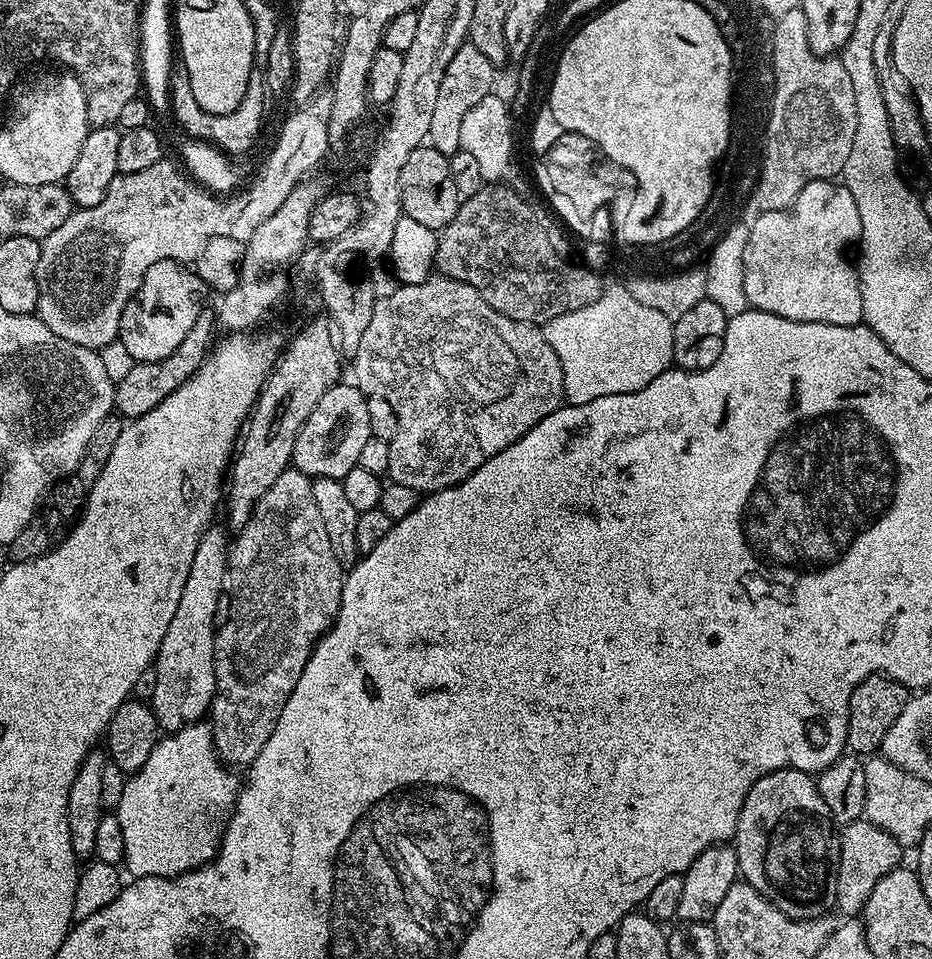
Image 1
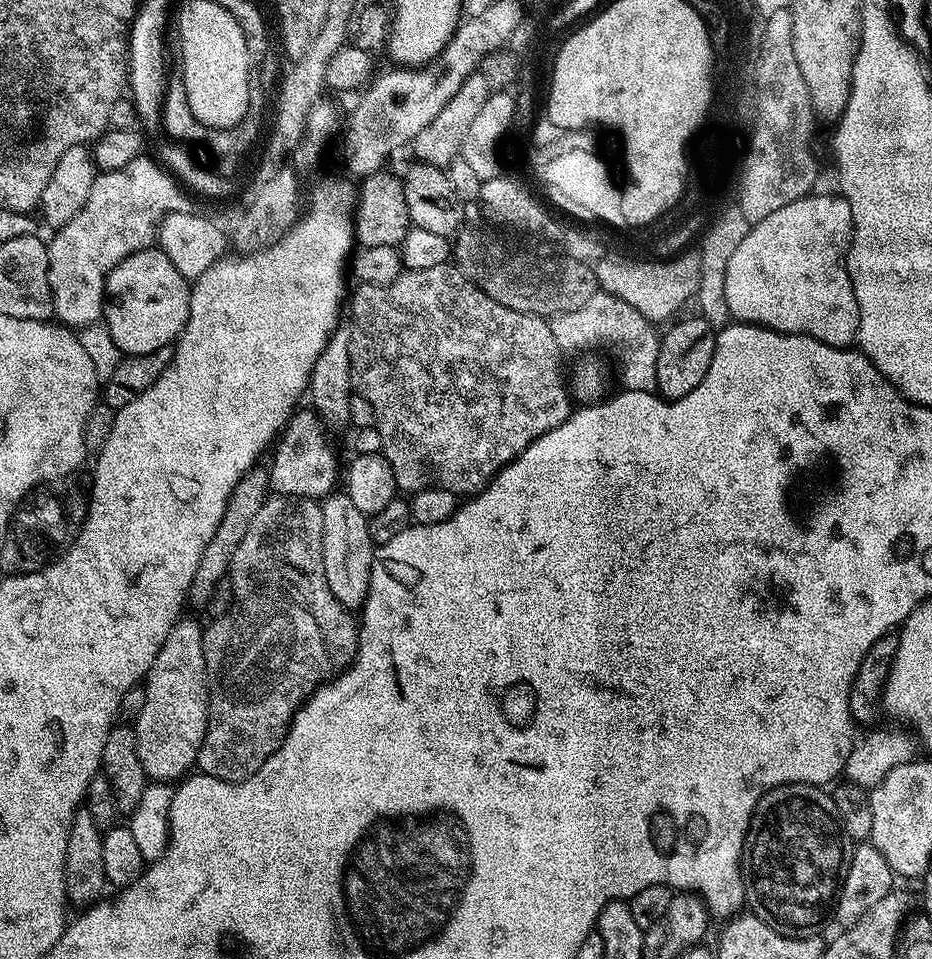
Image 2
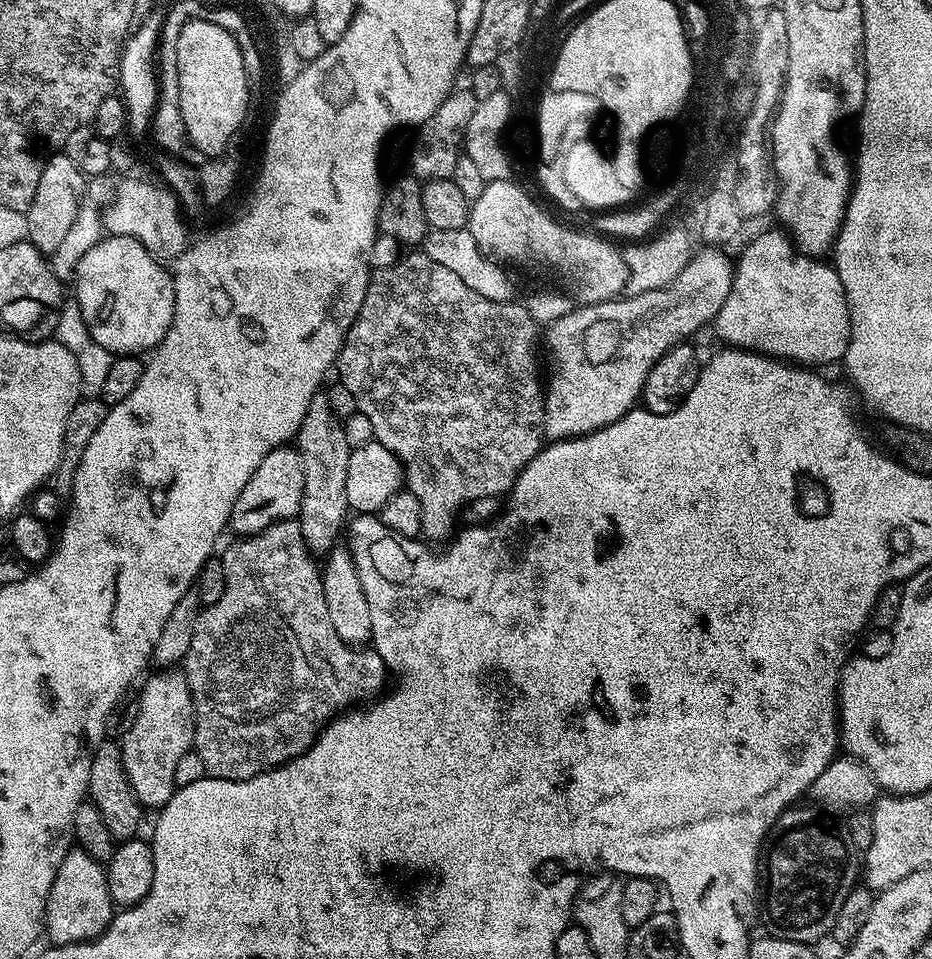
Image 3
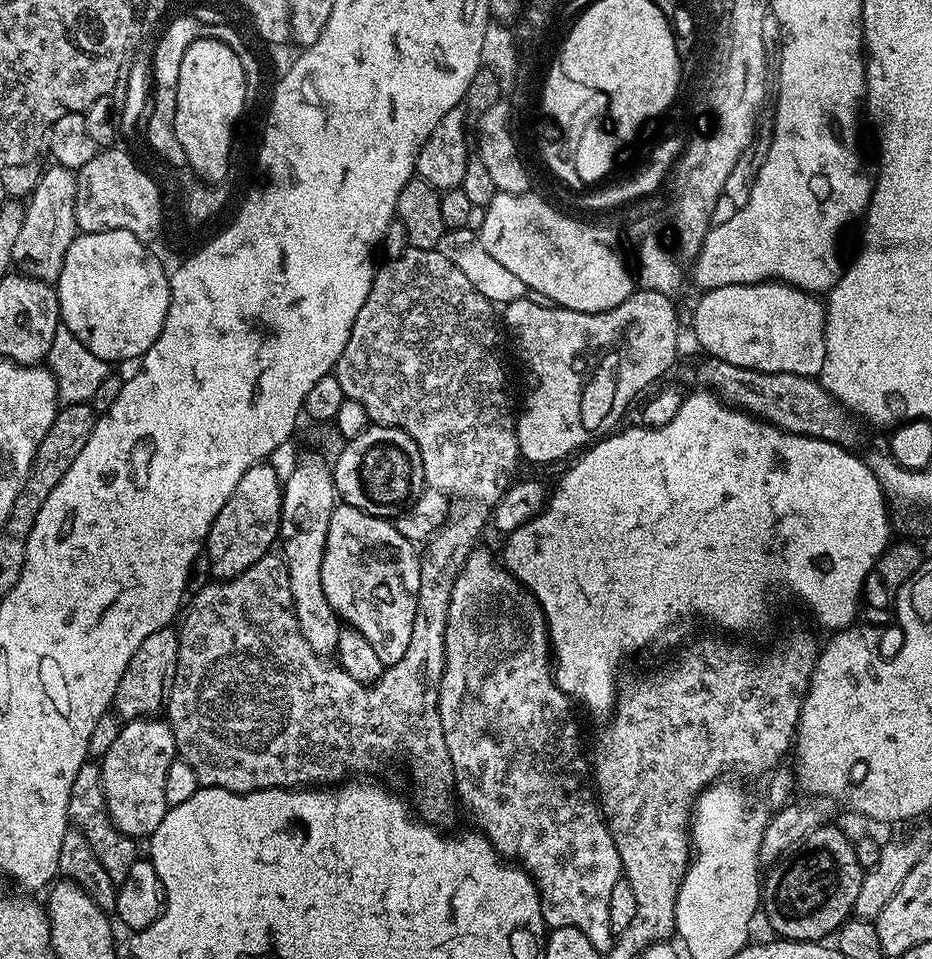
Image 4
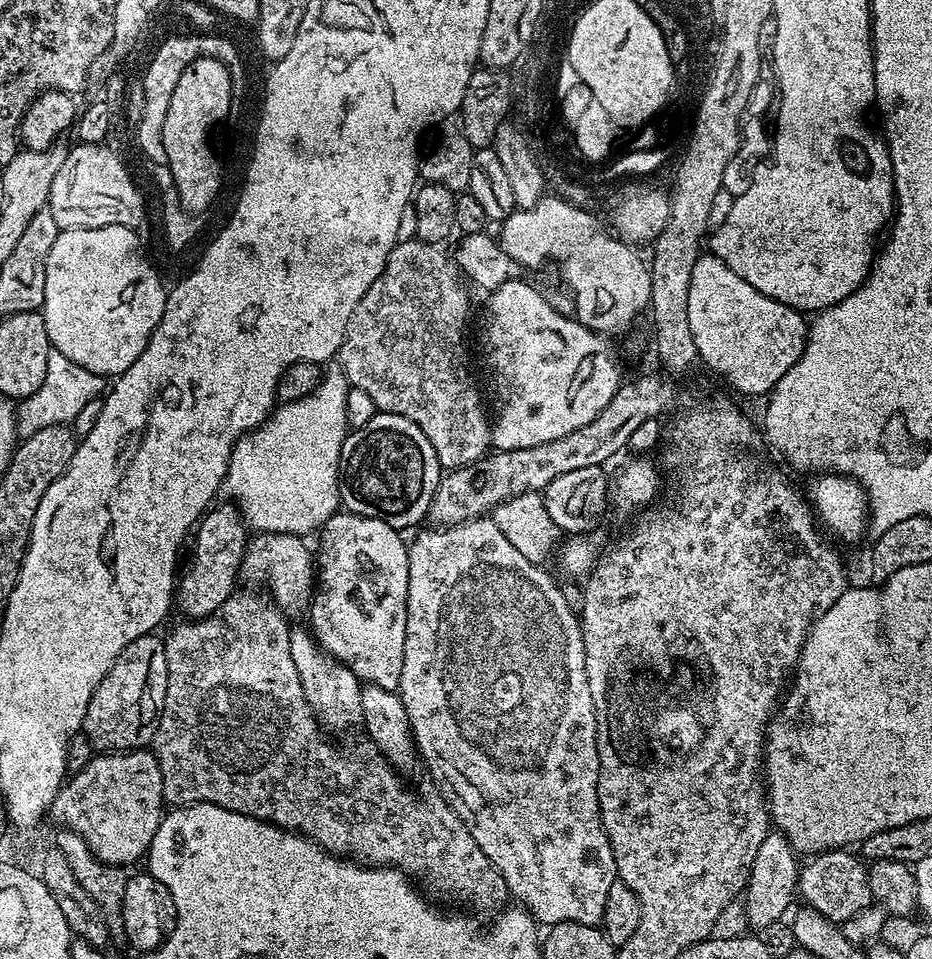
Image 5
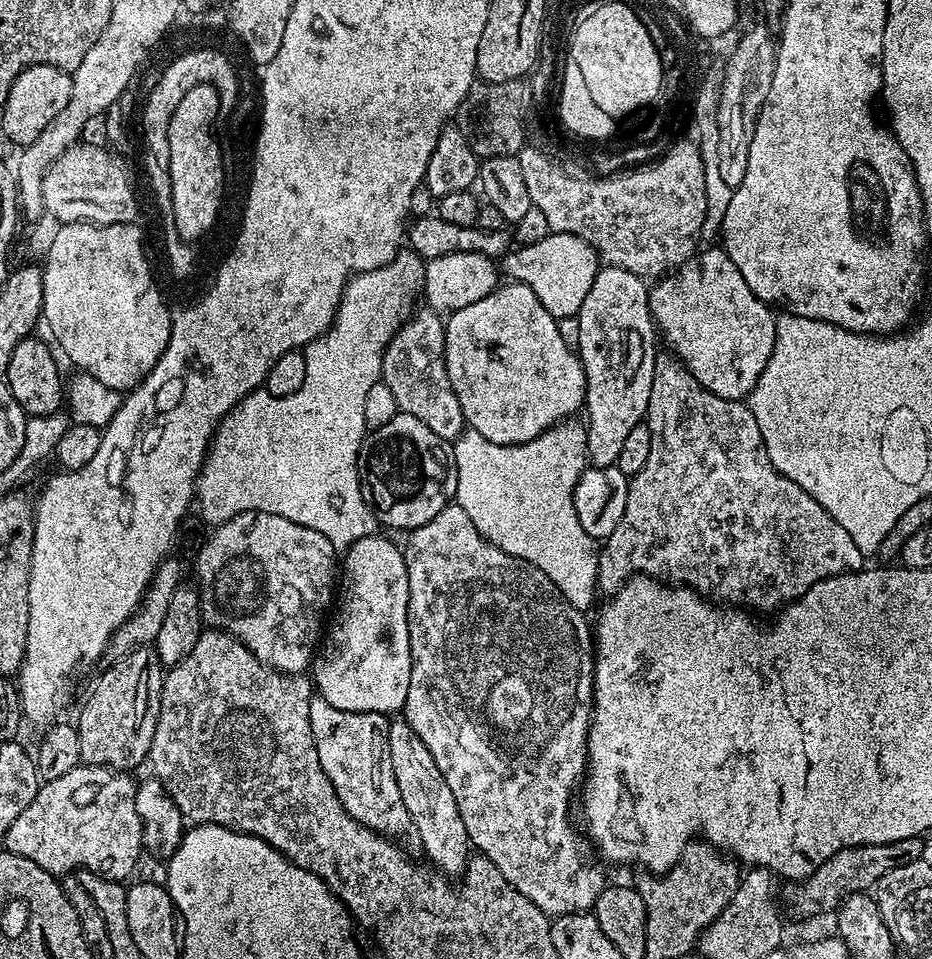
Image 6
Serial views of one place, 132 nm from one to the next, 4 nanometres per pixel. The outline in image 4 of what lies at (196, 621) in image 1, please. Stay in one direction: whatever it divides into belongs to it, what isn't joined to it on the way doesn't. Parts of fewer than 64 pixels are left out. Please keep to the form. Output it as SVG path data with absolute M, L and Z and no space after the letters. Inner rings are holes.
M164 718L129 720L113 738L99 761L102 790L114 826L133 838L151 837L170 807L168 771L177 759L172 725Z

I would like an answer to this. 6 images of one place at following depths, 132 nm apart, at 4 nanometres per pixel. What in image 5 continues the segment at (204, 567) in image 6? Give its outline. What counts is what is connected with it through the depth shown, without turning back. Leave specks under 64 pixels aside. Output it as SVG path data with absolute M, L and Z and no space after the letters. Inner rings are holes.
M257 531L249 539L248 552L242 565L245 577L248 575L252 580L268 580L267 591L271 599L288 614L299 608L307 609L314 596L314 552L300 540L303 539L294 532Z

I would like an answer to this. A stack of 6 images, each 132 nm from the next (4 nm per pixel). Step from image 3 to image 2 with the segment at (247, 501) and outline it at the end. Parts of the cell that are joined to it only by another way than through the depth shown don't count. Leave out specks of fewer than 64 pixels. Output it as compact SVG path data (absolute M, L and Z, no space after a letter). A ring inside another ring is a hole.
M304 406L292 413L288 425L275 441L274 451L271 453L273 456L272 464L270 463L270 488L273 493L319 501L337 487L336 452L328 441L328 435L329 429L311 407Z

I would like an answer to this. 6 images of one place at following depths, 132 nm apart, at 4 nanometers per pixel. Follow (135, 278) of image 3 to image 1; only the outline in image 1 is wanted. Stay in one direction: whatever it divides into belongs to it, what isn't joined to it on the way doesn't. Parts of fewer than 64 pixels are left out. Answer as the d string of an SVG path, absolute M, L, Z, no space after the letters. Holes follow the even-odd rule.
M179 260L154 262L154 266L146 270L142 286L132 295L130 302L126 302L126 310L122 310L118 339L136 362L158 362L166 358L166 354L174 354L182 338L186 338L194 322L198 322L200 309L206 304L204 292L204 279L191 267Z

